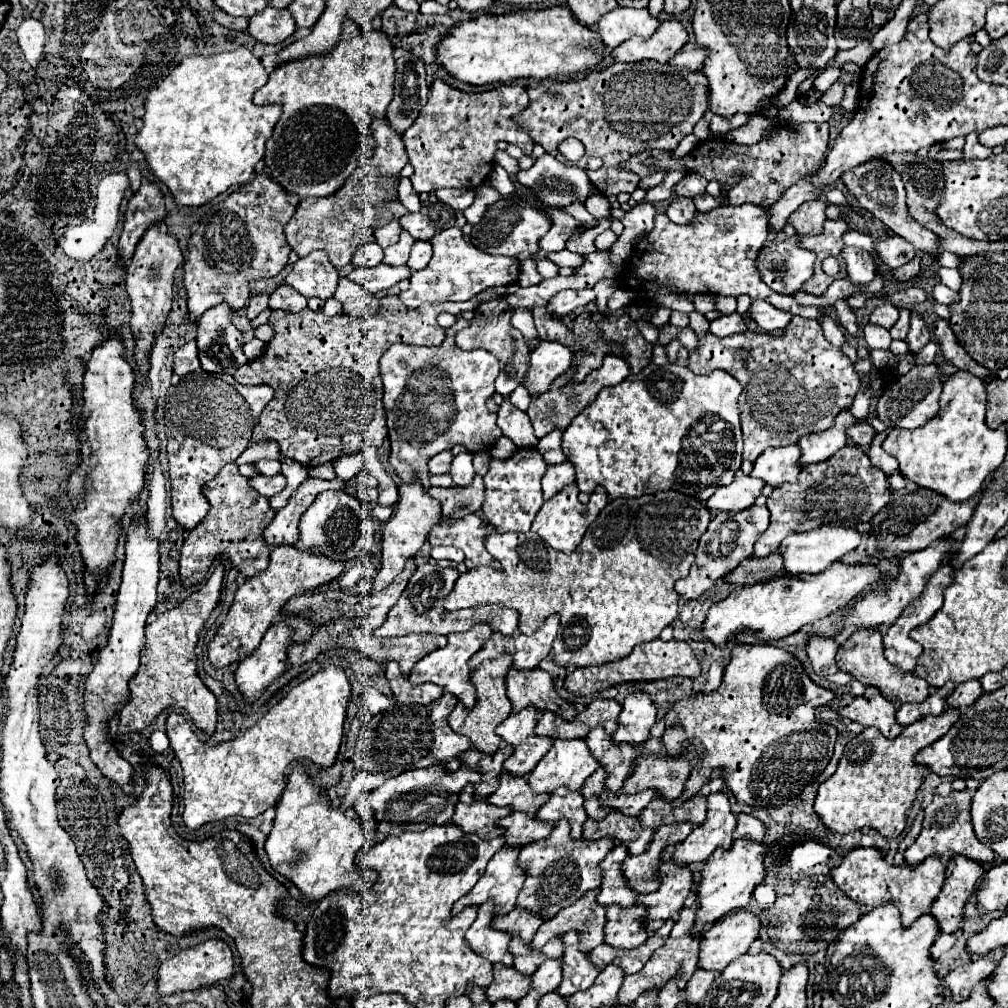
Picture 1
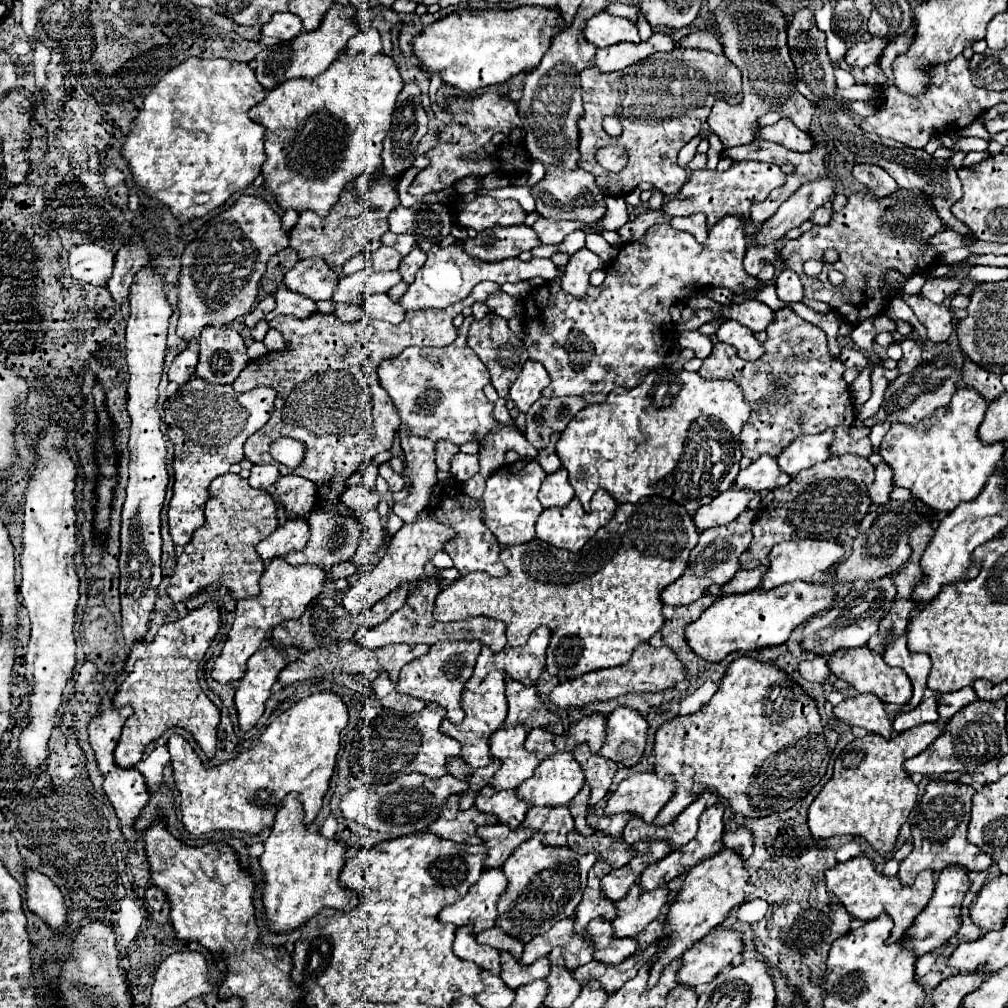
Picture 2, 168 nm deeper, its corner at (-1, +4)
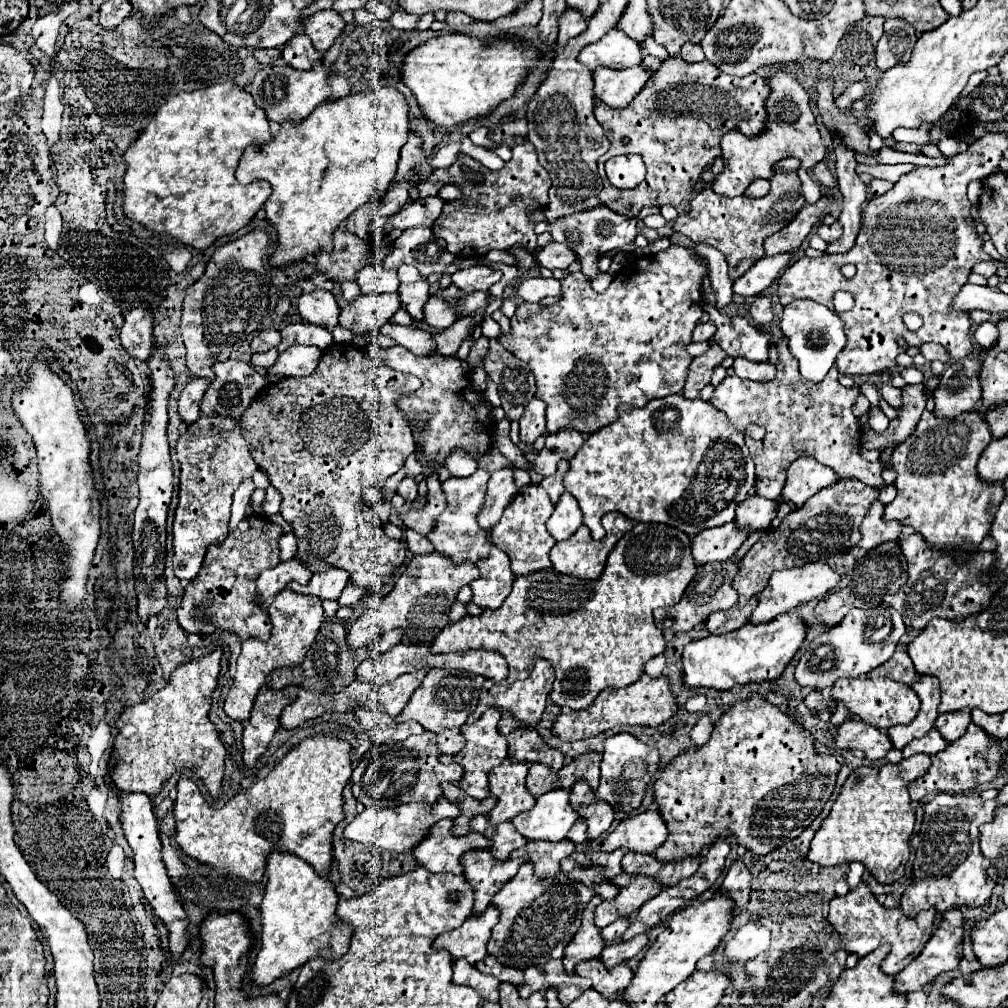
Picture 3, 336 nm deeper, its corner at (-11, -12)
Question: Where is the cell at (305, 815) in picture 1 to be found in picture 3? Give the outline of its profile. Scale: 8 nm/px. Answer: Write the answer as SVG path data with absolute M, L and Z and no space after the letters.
M273 852L267 858L265 876L267 884L261 904L261 950L251 968L251 980L257 986L269 986L313 958L337 960L347 952L351 928L341 924L335 916L339 896L327 878L319 876L301 858L285 852Z

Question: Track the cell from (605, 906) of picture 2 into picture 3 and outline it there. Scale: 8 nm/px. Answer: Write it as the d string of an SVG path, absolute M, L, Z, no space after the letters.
M593 896L593 900L585 906L583 924L577 930L577 936L573 936L573 940L569 942L569 948L565 948L563 968L565 968L567 974L573 972L573 968L575 968L577 962L597 958L597 954L601 954L601 950L605 946L603 938L599 934L599 928L593 924L593 910L595 910L597 904L601 904L601 898Z

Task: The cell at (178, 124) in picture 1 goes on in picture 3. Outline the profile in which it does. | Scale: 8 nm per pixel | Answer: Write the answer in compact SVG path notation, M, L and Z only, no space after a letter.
M213 84L195 92L179 92L171 96L149 122L147 130L123 154L127 172L123 176L123 212L129 220L173 242L193 246L197 250L209 248L217 238L233 234L247 226L247 222L261 210L271 194L267 182L253 182L241 186L235 170L247 146L253 142L269 142L269 120L261 108L255 106L251 94L235 84Z

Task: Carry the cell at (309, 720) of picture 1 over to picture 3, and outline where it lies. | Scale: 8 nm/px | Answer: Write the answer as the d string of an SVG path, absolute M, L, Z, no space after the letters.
M323 734L305 738L297 744L269 774L267 778L253 784L249 790L233 796L223 808L213 808L201 796L195 782L181 778L177 784L177 800L173 804L175 816L175 842L185 856L213 866L221 878L239 880L247 884L261 884L265 874L265 862L271 852L289 852L299 856L315 868L319 876L327 876L331 870L331 834L343 820L343 788L347 786L353 766L349 760L351 746L345 740L327 738Z

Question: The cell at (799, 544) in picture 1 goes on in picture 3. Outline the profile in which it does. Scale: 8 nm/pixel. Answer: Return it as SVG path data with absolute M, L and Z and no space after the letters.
M811 562L811 564L805 564L801 568L787 568L787 570L777 570L771 574L769 578L769 584L767 588L759 594L759 604L757 608L753 610L749 622L753 624L761 624L761 622L769 622L769 620L775 620L777 614L783 614L783 612L789 612L809 600L815 600L815 598L821 598L825 596L829 590L833 590L835 586L839 584L839 576L825 564L825 562Z

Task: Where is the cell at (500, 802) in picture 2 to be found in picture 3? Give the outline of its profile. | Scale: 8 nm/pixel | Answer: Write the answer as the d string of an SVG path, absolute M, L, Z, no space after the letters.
M475 816L469 826L473 832L483 834L493 842L491 854L497 860L505 860L513 850L523 848L527 844L527 840L513 828L511 822L501 822L493 826L487 822L487 816Z

